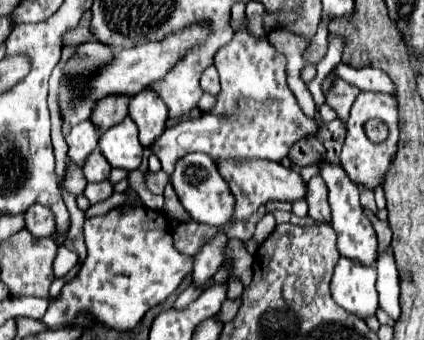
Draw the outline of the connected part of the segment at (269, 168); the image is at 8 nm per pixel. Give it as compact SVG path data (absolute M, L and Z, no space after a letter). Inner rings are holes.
M267 160L219 162L217 168L219 168L219 174L227 180L231 194L235 196L235 212L227 224L247 220L253 212L257 212L259 206L263 206L267 202L295 202L295 200L305 198L305 194L307 194L301 174L291 168L281 166L279 162L267 162Z

